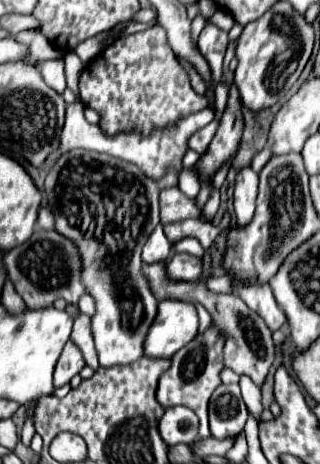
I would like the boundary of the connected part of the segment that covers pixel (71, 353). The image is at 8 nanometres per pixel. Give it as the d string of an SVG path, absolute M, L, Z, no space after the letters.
M68 342L64 346L64 350L58 358L56 370L54 370L54 388L60 388L60 386L68 384L70 378L76 376L84 366L86 366L86 362L82 358L82 352L72 342Z

